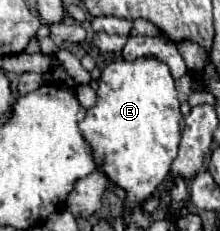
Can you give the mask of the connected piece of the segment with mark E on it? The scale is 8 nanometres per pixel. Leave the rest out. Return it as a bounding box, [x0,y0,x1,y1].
[80,59,182,215]

